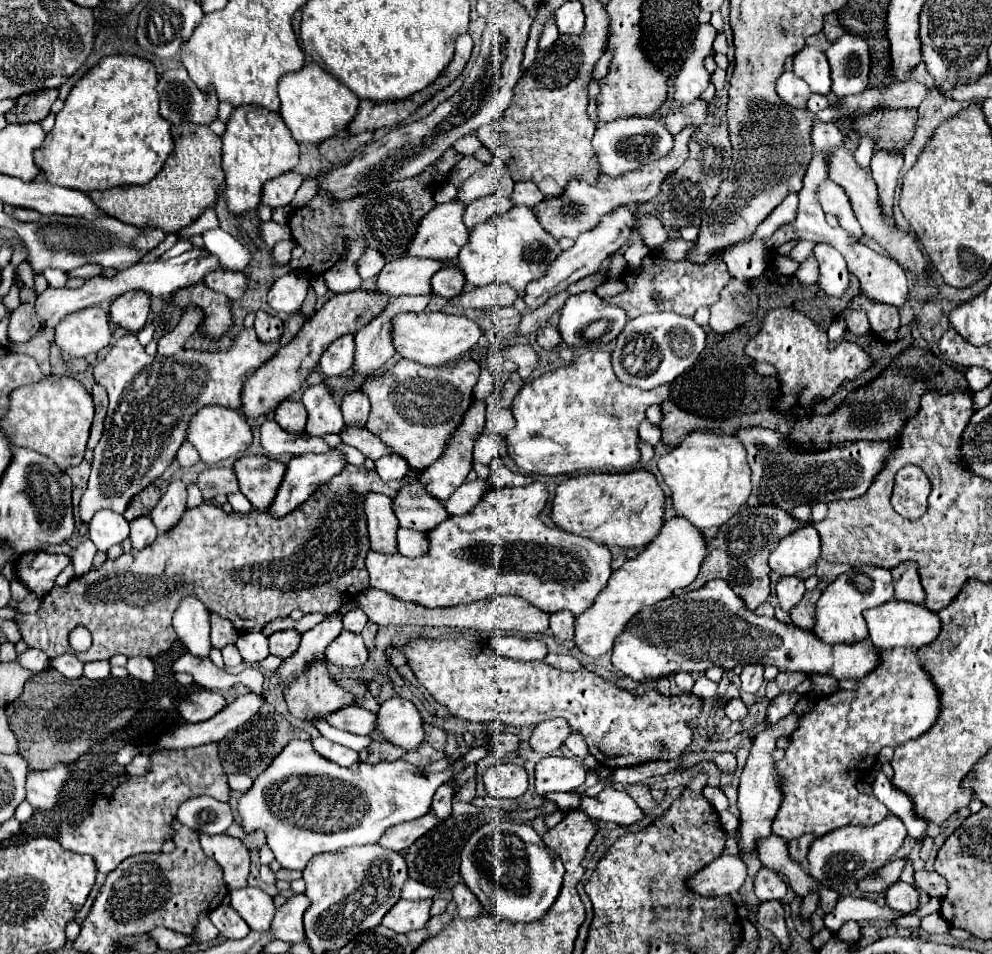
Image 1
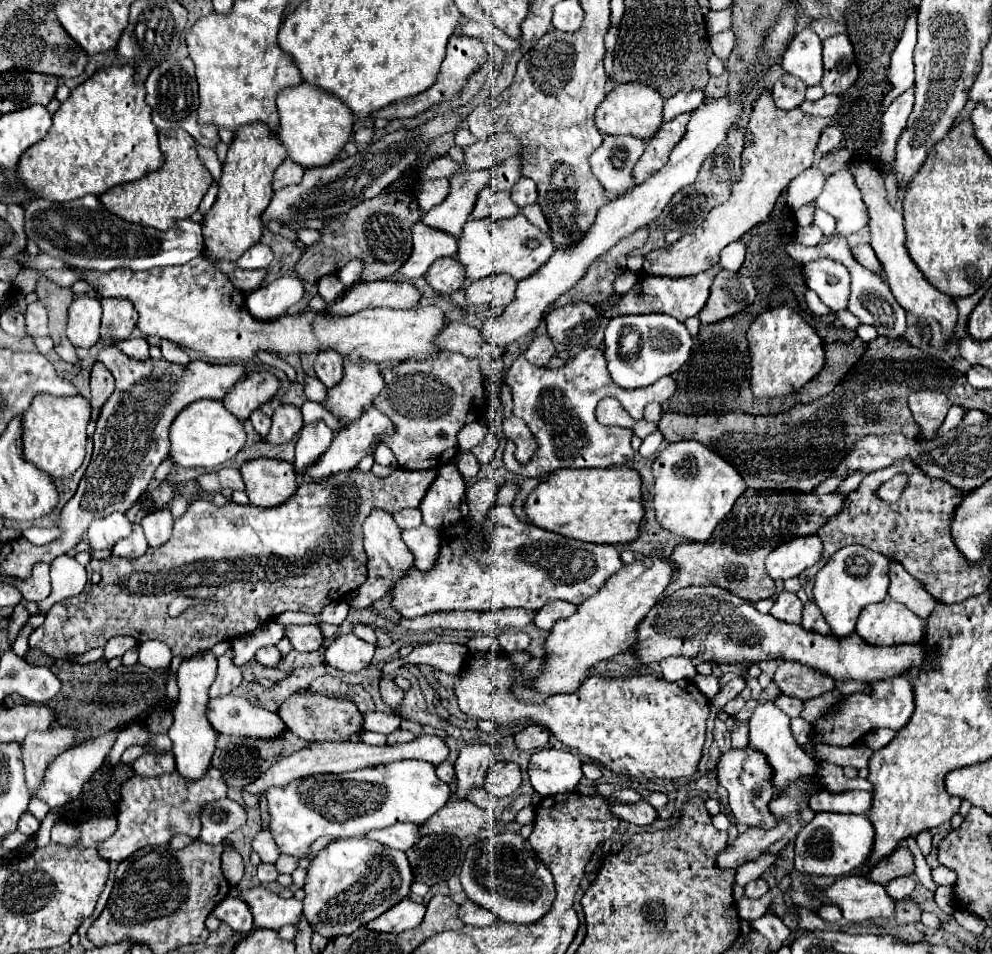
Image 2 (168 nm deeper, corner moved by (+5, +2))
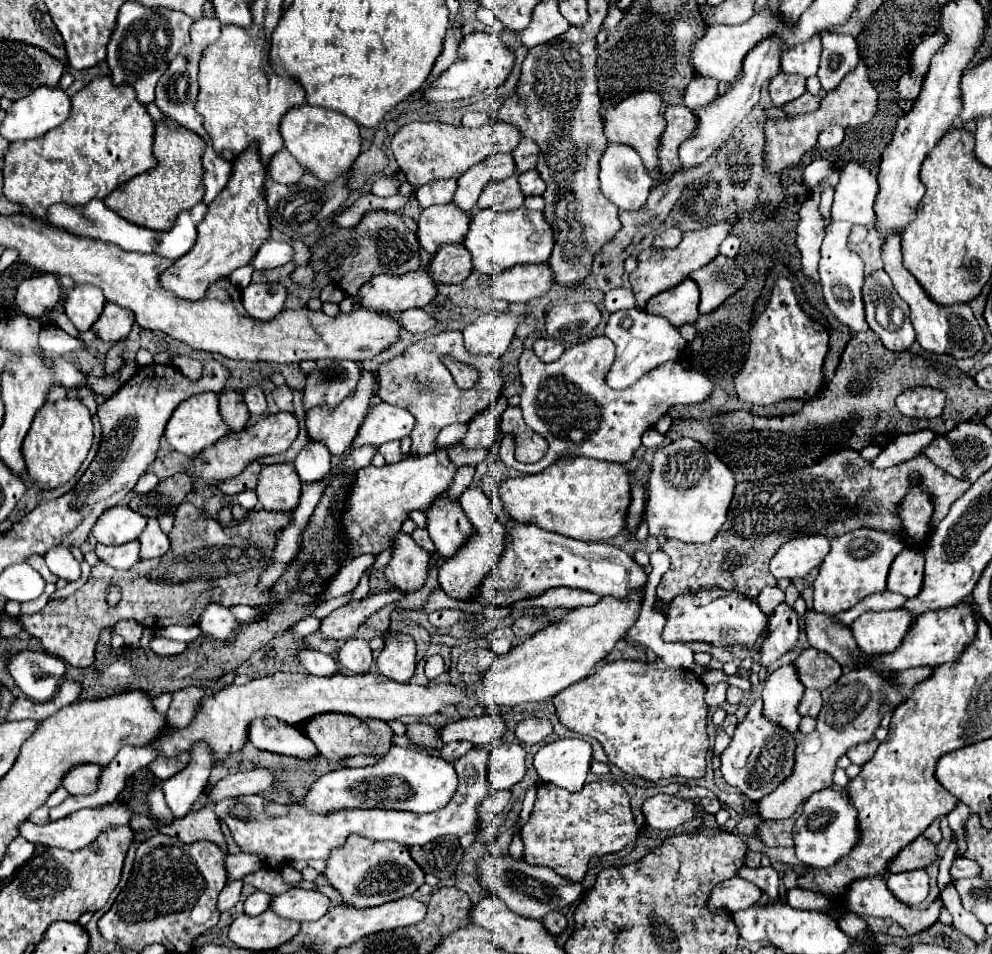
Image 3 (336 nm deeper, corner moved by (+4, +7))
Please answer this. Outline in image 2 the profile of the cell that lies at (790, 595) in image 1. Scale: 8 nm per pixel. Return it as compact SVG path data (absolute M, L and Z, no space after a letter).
M781 591L773 609L771 609L771 615L785 621L785 623L799 625L801 623L801 609L803 609L803 605L795 593Z

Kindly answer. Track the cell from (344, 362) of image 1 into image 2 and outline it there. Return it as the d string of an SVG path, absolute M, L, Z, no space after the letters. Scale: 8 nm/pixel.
M323 351L315 359L317 379L327 387L335 387L343 379L343 359L335 351Z

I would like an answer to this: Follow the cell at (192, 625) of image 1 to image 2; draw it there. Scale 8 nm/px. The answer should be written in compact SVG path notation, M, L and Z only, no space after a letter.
M211 653L205 655L193 655L191 659L185 659L177 671L177 683L179 683L179 699L173 707L173 725L169 729L169 737L173 741L173 755L177 761L177 771L183 775L183 779L199 779L203 777L209 767L215 753L217 743L217 731L211 727L207 719L207 703L209 703L209 687L217 673L217 657Z

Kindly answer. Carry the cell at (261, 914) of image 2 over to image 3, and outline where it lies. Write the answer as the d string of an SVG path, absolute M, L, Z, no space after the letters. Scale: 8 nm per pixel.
M288 890L280 896L274 896L270 902L270 910L282 918L304 922L322 918L330 908L330 898L316 890Z

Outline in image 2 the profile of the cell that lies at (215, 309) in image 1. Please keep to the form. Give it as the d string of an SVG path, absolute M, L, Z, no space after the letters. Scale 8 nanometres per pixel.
M197 257L181 267L157 267L151 271L131 271L131 269L115 269L109 273L99 271L81 271L81 279L87 281L99 297L113 297L113 299L129 299L139 313L137 327L145 337L159 337L177 343L179 347L189 347L199 351L211 359L227 359L227 361L247 361L253 359L259 351L277 353L279 357L285 355L299 355L299 353L319 353L333 349L343 359L349 361L405 361L411 357L427 359L433 357L437 351L433 349L433 337L447 325L445 315L441 309L433 305L417 305L413 309L363 309L355 315L339 317L331 313L299 313L299 315L283 315L273 321L259 321L249 315L243 295L239 289L223 275L213 263L203 257Z

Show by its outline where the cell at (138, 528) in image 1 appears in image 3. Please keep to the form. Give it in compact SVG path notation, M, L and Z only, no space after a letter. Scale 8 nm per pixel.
M132 540L132 542L120 544L120 546L98 544L96 554L102 562L106 562L106 564L118 568L118 570L128 570L140 560L140 542Z

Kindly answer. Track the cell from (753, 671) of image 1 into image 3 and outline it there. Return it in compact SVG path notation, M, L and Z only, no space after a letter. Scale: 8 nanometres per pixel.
M720 682L720 684L716 684L716 686L710 686L708 690L706 690L706 702L708 702L708 706L710 708L718 708L718 706L722 706L724 702L726 702L726 690L728 690L728 682Z

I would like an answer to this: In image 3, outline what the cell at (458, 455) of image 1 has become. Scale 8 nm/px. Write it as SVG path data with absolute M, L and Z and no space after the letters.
M448 492L440 494L432 506L426 510L426 530L436 544L436 550L440 556L448 558L448 554L454 554L460 548L460 542L468 534L472 534L472 526L456 498L450 498Z

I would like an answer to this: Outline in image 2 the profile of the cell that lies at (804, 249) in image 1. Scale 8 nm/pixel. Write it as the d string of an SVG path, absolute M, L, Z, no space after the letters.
M815 225L799 227L799 231L797 231L797 241L799 241L801 245L817 245L821 239L823 239L823 233L821 233L821 229L815 227Z

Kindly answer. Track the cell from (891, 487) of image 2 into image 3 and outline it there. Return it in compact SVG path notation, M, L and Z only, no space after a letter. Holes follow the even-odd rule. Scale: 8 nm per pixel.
M842 451L822 458L814 466L736 484L728 518L712 542L686 544L668 538L662 544L662 552L670 556L670 568L664 572L662 582L656 588L658 596L664 602L670 602L676 594L718 586L740 592L746 598L756 598L764 586L776 586L776 578L770 574L768 562L778 548L792 538L812 534L834 538L860 526L898 532L900 520L896 518L896 506L908 492L908 478L912 474L918 474L920 486L932 494L932 528L936 528L936 522L948 514L950 504L970 486L970 482L960 482L950 474L944 474L944 470L932 466L924 456L916 456L886 470L876 470L868 460L862 460L858 452ZM848 466L854 466L856 470L848 472Z

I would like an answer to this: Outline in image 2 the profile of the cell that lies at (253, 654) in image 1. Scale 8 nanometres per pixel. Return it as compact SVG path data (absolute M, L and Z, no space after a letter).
M269 645L269 647L263 647L263 649L257 651L257 661L267 665L267 667L275 667L275 665L279 665L283 661L283 655L281 655L281 651L277 647Z

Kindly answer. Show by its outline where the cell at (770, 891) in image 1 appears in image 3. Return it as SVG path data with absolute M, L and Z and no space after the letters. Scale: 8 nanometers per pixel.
M732 878L728 882L722 882L714 894L710 894L710 906L726 908L728 912L738 912L744 908L750 908L758 902L762 896L762 890L758 886L752 886L752 882L744 882L742 878Z

